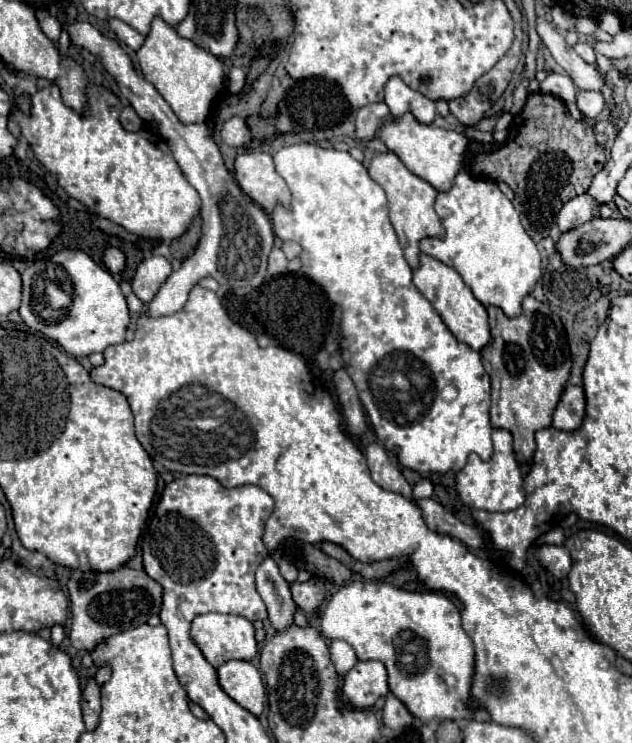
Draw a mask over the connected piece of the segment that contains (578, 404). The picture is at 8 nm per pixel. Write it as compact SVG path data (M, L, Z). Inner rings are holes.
M567 385L553 415L553 427L559 431L577 431L585 417L585 393L577 385Z

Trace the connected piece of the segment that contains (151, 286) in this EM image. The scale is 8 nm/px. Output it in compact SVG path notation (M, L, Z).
M149 257L137 267L133 275L133 283L131 283L133 293L143 303L149 303L169 275L171 275L171 263L165 257Z

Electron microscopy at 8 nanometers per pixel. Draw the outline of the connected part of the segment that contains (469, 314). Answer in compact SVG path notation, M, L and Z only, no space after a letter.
M421 255L421 265L417 271L413 271L413 283L419 289L419 293L439 313L439 317L443 319L447 329L461 343L469 345L475 351L481 351L491 341L491 331L489 331L489 323L487 323L487 309L475 299L471 289L463 283L461 275L455 269L443 265L441 261L437 261L429 255Z

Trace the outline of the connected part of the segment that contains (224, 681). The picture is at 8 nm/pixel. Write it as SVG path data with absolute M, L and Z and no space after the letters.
M227 661L217 669L217 681L221 689L243 709L253 715L261 715L265 709L265 685L259 671L249 661Z

